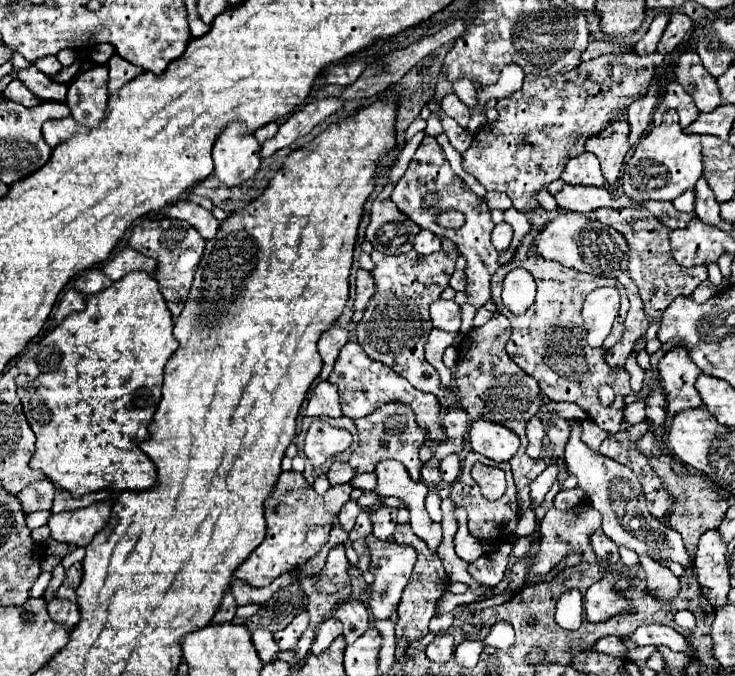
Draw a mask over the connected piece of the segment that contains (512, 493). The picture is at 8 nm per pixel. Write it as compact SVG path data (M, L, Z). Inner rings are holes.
M467 463L467 467L465 467L463 473L461 473L461 477L459 477L459 479L453 483L453 487L451 487L451 499L453 499L457 505L461 505L461 507L467 509L467 513L469 513L469 533L471 533L473 537L477 537L479 541L503 541L503 539L507 539L507 535L515 533L515 529L507 529L507 527L511 527L513 523L517 523L517 512L519 512L517 489L515 483L513 483L513 475L511 475L509 463L501 463L499 469L503 469L503 471L507 473L507 491L505 491L505 495L503 495L501 499L497 499L497 501L487 501L487 499L483 499L483 495L479 493L479 485L477 485L477 483L473 481L473 477L471 477L471 463ZM463 485L471 485L473 489L471 489L467 495L463 495L463 493L461 493L461 487L463 487Z

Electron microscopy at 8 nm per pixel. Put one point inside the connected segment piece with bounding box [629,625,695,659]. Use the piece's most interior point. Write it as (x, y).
(656, 635)

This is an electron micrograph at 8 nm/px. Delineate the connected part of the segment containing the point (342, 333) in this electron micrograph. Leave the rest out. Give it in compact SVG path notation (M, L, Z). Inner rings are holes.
M333 325L333 327L331 327L327 333L323 333L323 337L319 339L319 353L321 353L323 361L325 361L323 371L321 371L321 375L319 375L321 381L325 381L325 379L331 375L333 365L335 365L335 361L337 361L337 355L339 355L341 347L343 347L347 341L349 341L349 331L343 329L343 327L337 327L337 325Z

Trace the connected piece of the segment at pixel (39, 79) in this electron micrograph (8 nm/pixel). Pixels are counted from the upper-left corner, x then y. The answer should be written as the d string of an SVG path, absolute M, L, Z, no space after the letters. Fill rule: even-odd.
M35 67L17 71L17 79L21 83L25 83L27 89L33 91L37 97L43 97L47 101L63 101L63 103L67 99L67 85L55 83L55 81L43 77L43 73L39 73L39 69L35 69Z

